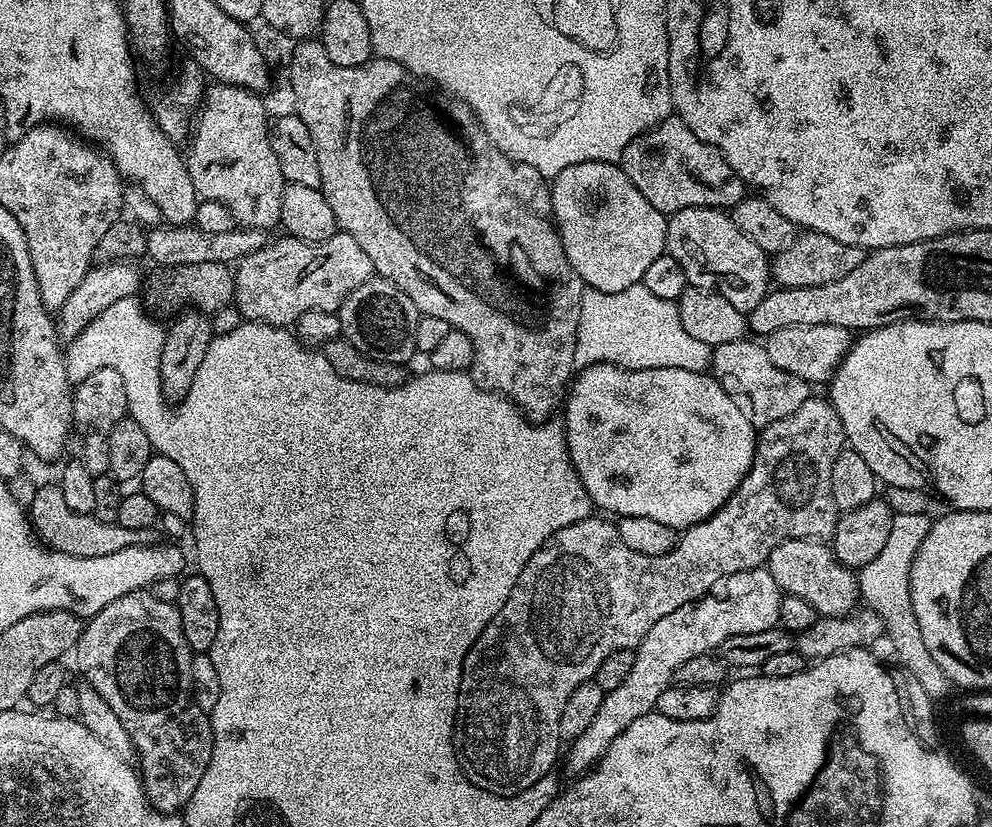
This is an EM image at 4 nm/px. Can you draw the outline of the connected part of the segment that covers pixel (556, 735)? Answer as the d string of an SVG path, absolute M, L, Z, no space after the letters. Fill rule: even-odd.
M809 398L806 402L802 402L802 406L798 406L798 410L794 410L794 414L781 420L765 423L763 428L759 433L756 445L756 469L745 476L740 487L733 492L731 498L711 518L697 524L691 524L689 528L683 529L682 535L675 541L675 547L671 552L660 556L647 556L639 553L638 550L632 550L622 543L615 523L607 524L604 520L589 518L574 522L555 532L533 554L530 562L526 562L518 582L514 582L514 590L510 590L510 598L506 598L502 610L498 610L498 614L494 614L494 618L482 630L482 634L474 642L474 646L468 651L464 659L464 673L460 676L460 703L456 710L454 751L456 761L464 772L464 777L471 784L487 792L493 792L496 796L515 796L516 793L525 792L527 788L534 786L534 782L538 782L542 777L549 775L553 771L552 767L556 764L556 755L559 754L560 747L562 747L558 722L562 722L562 709L566 706L566 698L570 698L570 694L574 694L574 690L578 686L582 686L595 677L598 666L602 666L602 662L611 652L623 648L635 649L640 640L646 638L650 626L654 626L654 622L658 622L658 618L666 618L666 614L674 614L674 610L692 604L702 596L709 595L728 576L761 567L767 561L772 548L784 540L814 540L828 538L835 533L838 513L834 506L834 498L830 494L830 470L834 466L834 458L838 458L838 454L844 451L846 447L844 427L838 418L836 409L827 399ZM760 480L772 480L772 485L760 492Z

